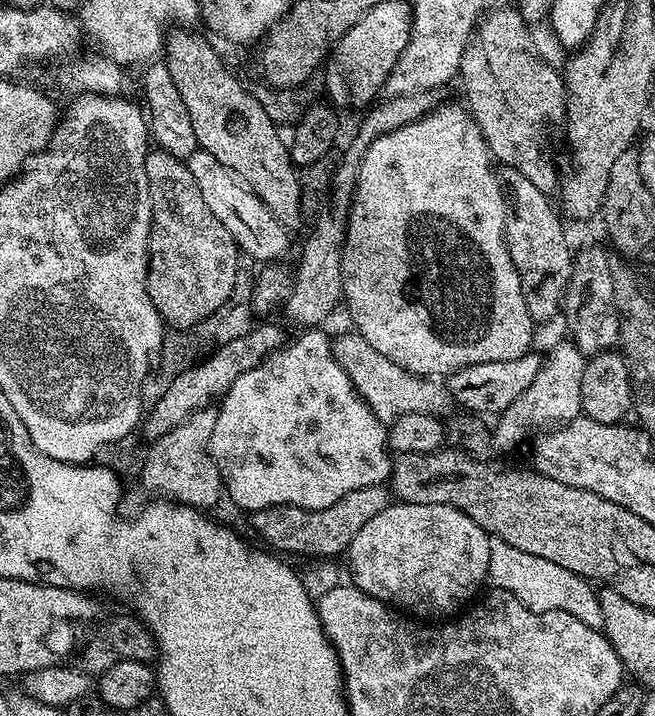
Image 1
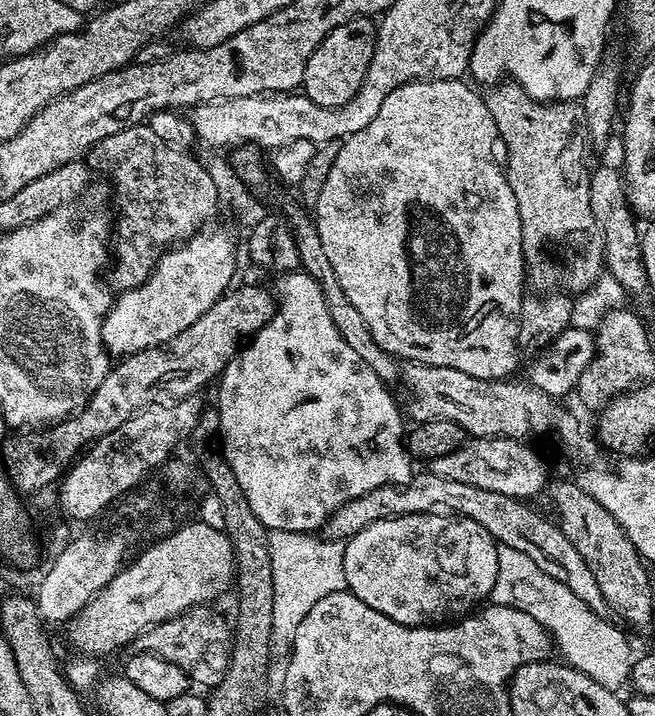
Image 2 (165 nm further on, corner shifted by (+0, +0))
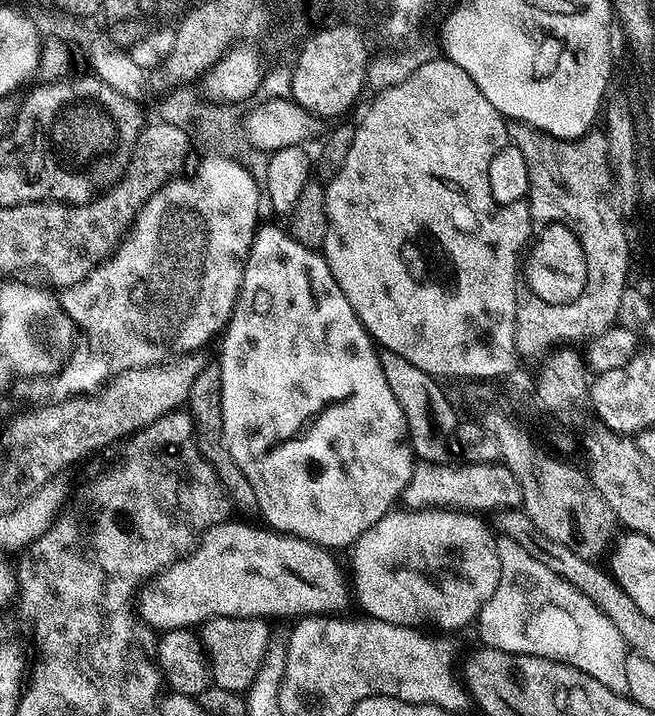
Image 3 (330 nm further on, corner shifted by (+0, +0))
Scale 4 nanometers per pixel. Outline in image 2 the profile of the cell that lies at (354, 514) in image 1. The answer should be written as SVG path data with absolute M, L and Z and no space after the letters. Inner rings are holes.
M423 470L422 473L420 471L413 473L412 480L408 484L378 487L362 494L362 498L346 502L346 506L334 510L332 517L324 521L322 536L328 540L347 542L351 536L358 534L358 530L366 530L366 526L379 520L443 510L445 513L465 516L478 522L478 526L485 528L497 545L522 550L522 554L526 554L526 558L530 558L530 562L534 562L534 566L538 566L542 574L550 574L550 578L562 582L562 586L566 586L570 594L578 594L578 598L586 602L590 611L607 613L608 604L603 600L602 591L598 590L598 585L591 576L589 567L583 562L582 555L574 550L573 543L566 538L566 534L555 519L547 520L542 513L535 512L531 506L531 503L523 499L507 497L506 494L498 494L492 490L464 484Z

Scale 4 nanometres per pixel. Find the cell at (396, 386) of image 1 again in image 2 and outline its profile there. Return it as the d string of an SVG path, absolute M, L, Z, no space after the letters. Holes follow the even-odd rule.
M405 363L402 368L402 380L408 387L408 392L412 395L412 401L406 404L406 412L409 417L413 416L416 422L436 419L446 419L447 422L456 422L458 426L464 428L469 437L508 437L520 441L527 441L528 436L540 436L547 428L556 428L560 431L560 440L564 443L564 448L576 460L585 460L585 465L592 466L602 453L602 448L595 439L592 440L580 429L580 424L571 416L564 412L556 420L557 401L553 397L546 395L542 390L533 388L528 382L519 384L516 378L505 378L502 380L483 380L474 378L470 374L462 374L462 370L454 370L450 366L430 366L429 364Z

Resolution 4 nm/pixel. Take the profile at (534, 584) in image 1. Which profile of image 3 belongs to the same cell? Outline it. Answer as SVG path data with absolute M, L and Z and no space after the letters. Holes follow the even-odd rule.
M504 534L497 539L498 562L500 577L494 594L482 606L474 628L480 631L481 645L497 648L503 652L513 652L519 656L541 656L547 660L557 660L560 664L569 664L571 668L582 670L590 678L598 678L602 686L611 692L627 693L626 658L630 655L628 643L618 634L618 626L586 598L569 580L563 580L550 566L542 566L538 558L530 554L518 542Z

